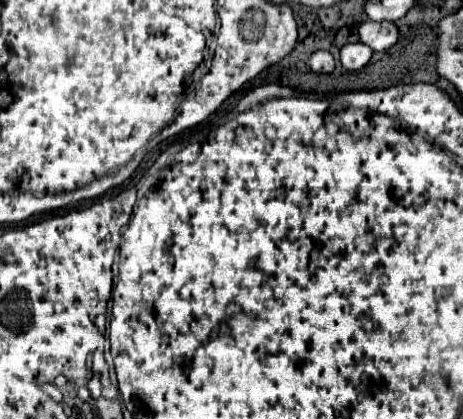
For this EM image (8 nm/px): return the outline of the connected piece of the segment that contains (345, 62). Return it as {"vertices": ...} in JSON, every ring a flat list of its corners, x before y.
{"vertices":[[362,42,356,44,346,44,340,50,340,62,346,70,360,70,362,66,366,66,372,58,372,50,366,48]]}

